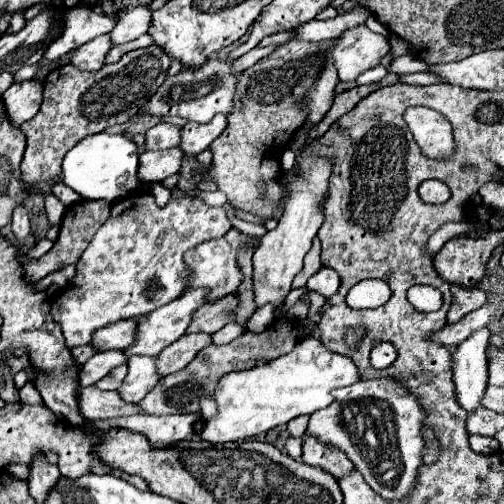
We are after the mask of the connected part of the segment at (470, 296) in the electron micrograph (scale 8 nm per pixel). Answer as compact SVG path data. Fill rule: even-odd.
M451 284L451 294L453 294L453 304L451 304L451 310L447 314L447 320L449 322L461 320L467 312L481 308L485 304L485 300L487 300L485 298L485 292L481 292L475 286L465 288L465 286Z

